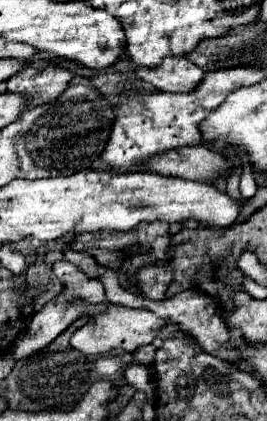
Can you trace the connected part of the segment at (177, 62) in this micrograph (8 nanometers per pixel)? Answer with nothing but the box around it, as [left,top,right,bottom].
[130,55,204,93]

